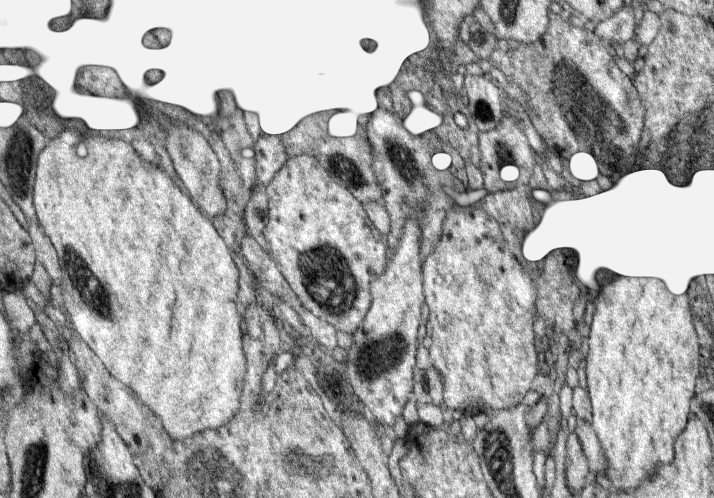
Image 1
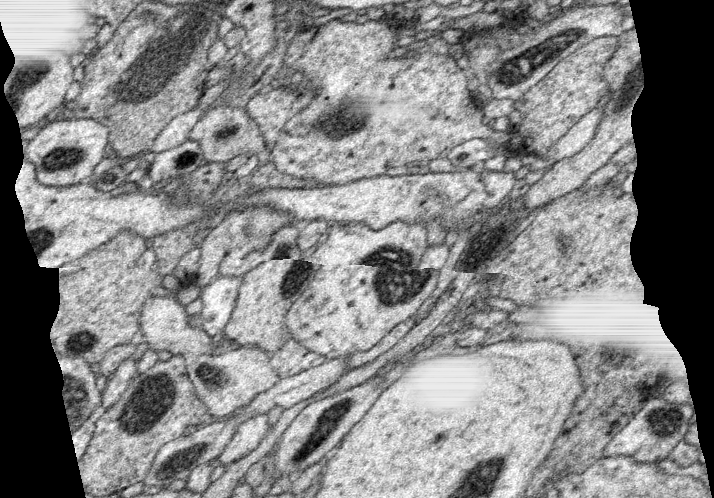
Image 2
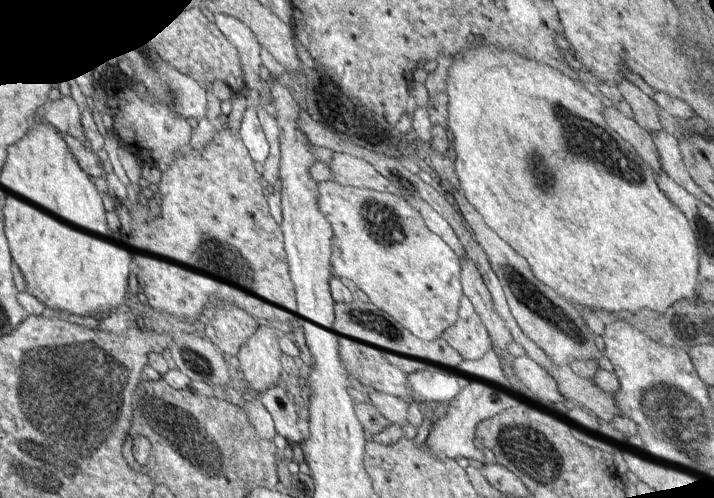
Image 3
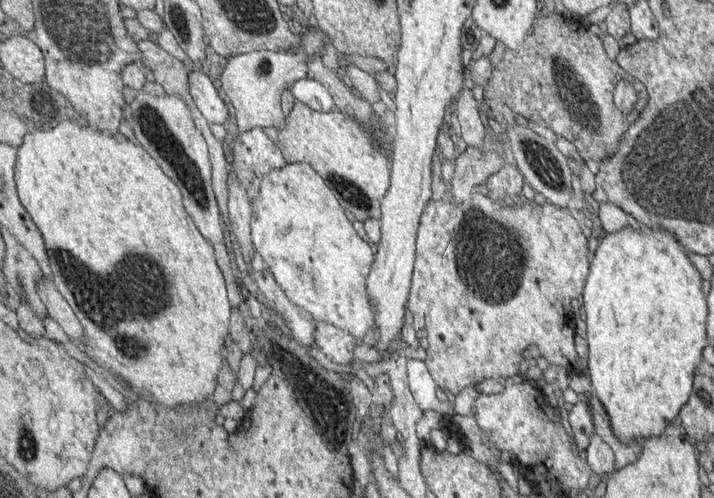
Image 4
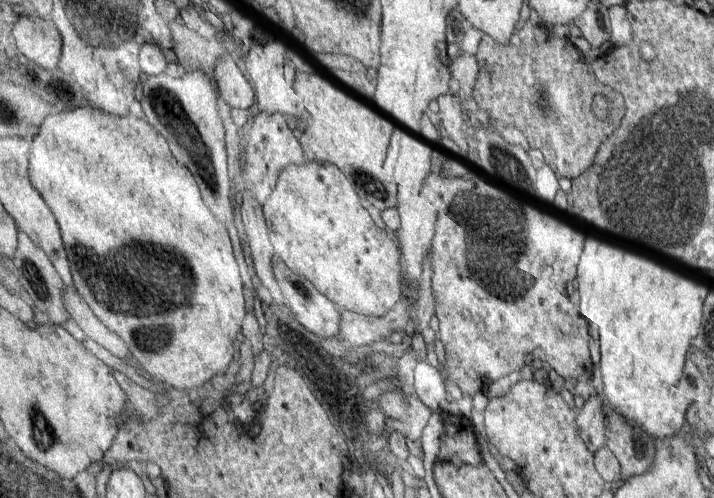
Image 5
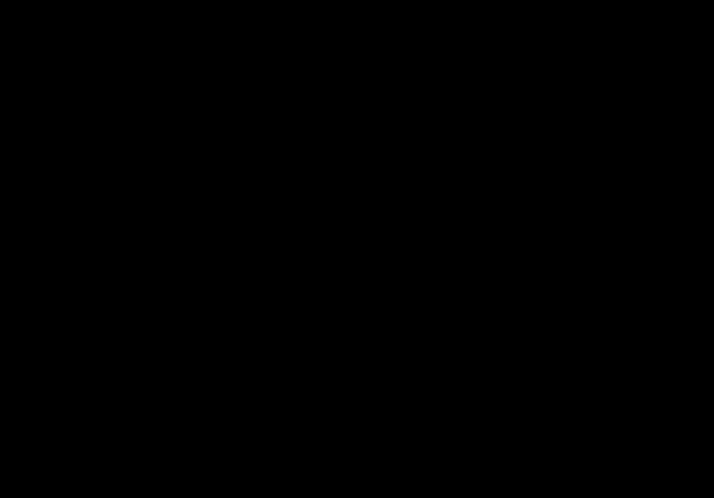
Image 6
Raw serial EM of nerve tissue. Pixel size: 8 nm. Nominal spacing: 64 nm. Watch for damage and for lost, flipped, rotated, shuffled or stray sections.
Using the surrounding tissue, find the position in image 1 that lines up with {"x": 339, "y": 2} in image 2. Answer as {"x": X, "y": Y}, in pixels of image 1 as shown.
{"x": 599, "y": 297}

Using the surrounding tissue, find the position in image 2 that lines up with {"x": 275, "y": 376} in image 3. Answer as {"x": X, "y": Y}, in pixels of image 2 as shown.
{"x": 217, "y": 157}

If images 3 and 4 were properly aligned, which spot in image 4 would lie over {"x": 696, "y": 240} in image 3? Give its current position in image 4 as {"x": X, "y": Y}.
{"x": 18, "y": 183}

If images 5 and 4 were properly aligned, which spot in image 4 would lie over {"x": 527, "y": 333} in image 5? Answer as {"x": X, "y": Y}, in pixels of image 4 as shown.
{"x": 512, "y": 333}

